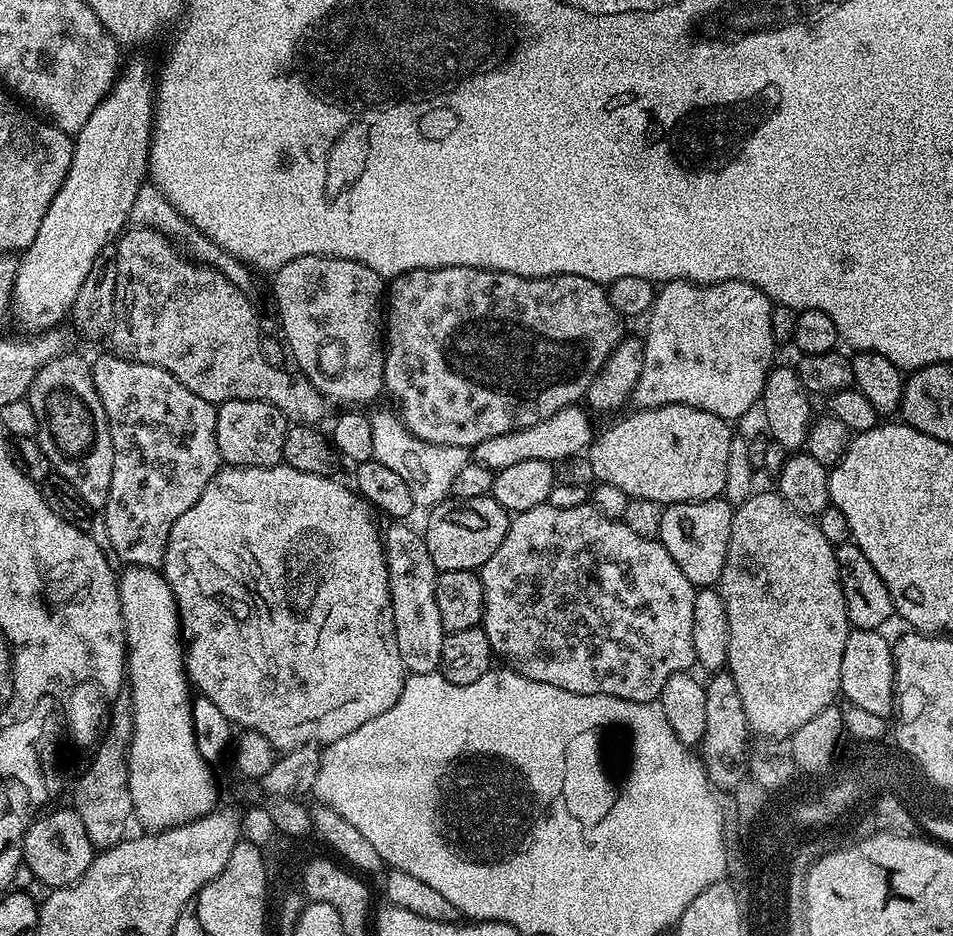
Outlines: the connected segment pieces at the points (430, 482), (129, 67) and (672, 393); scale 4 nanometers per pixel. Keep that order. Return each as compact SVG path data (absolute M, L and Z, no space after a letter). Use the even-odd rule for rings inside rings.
M389 412L371 413L374 459L382 462L382 466L390 466L390 470L396 471L405 480L406 486L410 486L410 494L414 494L417 509L431 510L437 504L443 504L449 499L454 477L462 471L462 466L470 462L469 449L426 442L401 423L397 415Z
M132 60L129 64L127 61L106 99L96 107L94 114L90 114L90 118L86 118L86 126L75 133L70 170L58 194L54 194L54 202L50 202L50 210L46 210L42 226L38 226L38 238L34 238L32 245L19 257L16 267L10 316L25 328L25 333L51 332L63 320L65 323L74 306L74 298L78 298L78 290L82 290L82 282L86 282L86 274L90 274L90 266L94 266L99 256L105 255L107 248L104 247L108 243L109 247L125 231L134 198L149 175L148 147L152 145L155 111L154 68L144 60Z
M669 280L657 291L652 311L647 313L648 333L643 333L642 378L634 400L640 408L661 408L667 404L685 404L735 422L764 395L764 383L774 367L772 355L778 351L770 330L774 305L767 294L745 280L722 280L718 284L693 284L687 280Z

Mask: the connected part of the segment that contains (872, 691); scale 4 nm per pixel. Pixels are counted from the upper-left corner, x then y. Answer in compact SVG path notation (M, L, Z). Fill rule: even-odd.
M880 630L849 631L846 650L842 650L842 678L840 690L843 699L854 706L863 706L866 711L888 718L896 706L896 671L892 657L892 644Z

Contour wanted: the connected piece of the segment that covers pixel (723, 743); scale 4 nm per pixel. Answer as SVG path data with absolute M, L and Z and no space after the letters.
M721 670L707 677L704 689L706 690L706 734L698 745L699 755L704 762L704 769L708 772L708 778L717 789L738 789L745 783L750 772L750 745L744 740L744 731L749 726L746 722L746 710L742 710L742 697L738 694L738 686L734 678L727 671Z

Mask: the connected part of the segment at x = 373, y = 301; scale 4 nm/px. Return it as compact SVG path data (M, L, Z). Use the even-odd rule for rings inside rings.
M303 256L302 258L294 258L290 262L286 262L286 266L282 266L271 277L272 292L276 295L276 312L280 315L280 328L282 339L290 353L294 364L297 364L299 375L305 376L307 380L323 396L327 396L329 401L336 400L340 406L368 406L376 395L384 392L384 349L386 347L386 328L382 323L382 313L386 308L386 284L385 281L374 270L370 270L370 266L362 266L358 262L350 262L342 258L334 258L333 256Z

